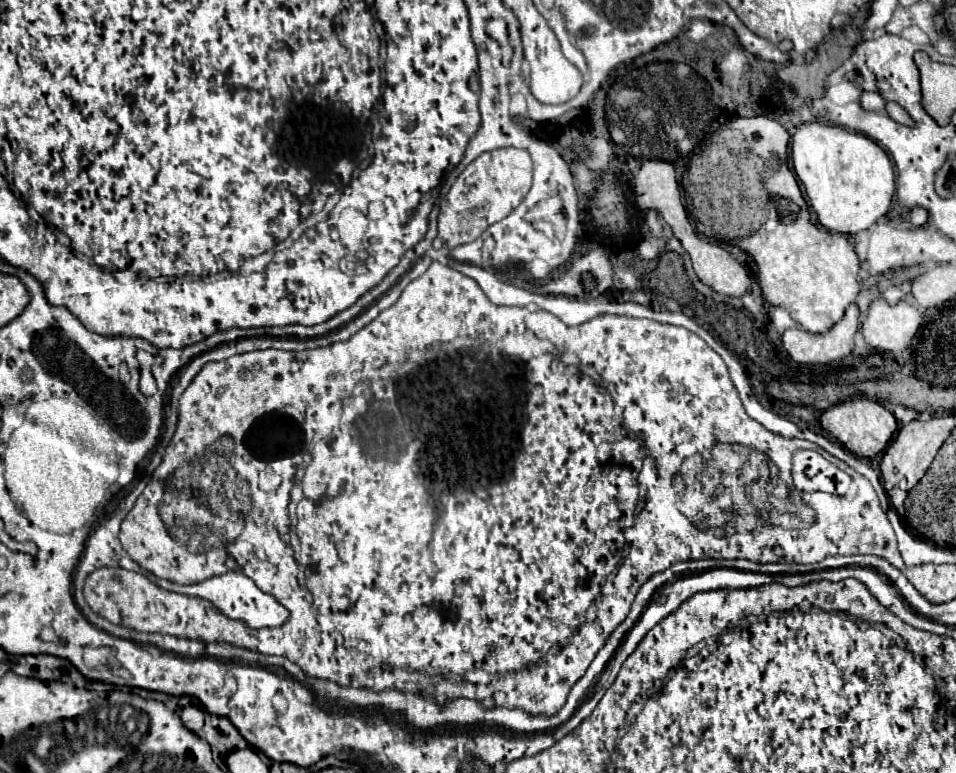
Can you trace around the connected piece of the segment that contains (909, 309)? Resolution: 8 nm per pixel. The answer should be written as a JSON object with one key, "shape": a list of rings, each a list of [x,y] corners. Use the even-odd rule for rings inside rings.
{"shape":[[[882,298],[870,304],[866,320],[862,322],[862,334],[866,344],[876,350],[888,350],[900,354],[906,350],[922,324],[922,314],[908,302],[896,306],[886,304]]]}

